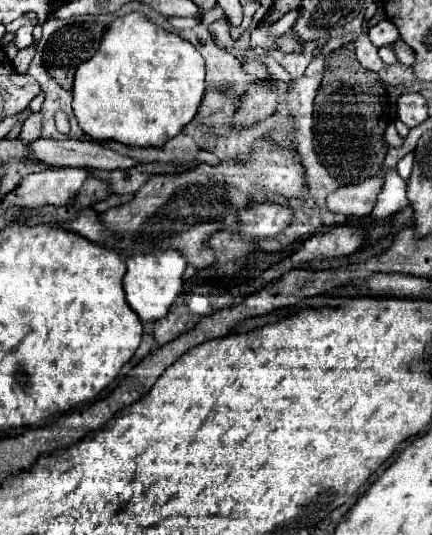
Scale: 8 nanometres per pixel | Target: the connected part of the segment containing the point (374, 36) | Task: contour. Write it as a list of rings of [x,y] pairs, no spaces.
[[[381,20],[381,22],[377,22],[375,26],[369,28],[369,40],[371,40],[375,46],[393,44],[397,38],[399,38],[399,32],[397,32],[395,24],[389,22],[389,20]]]

